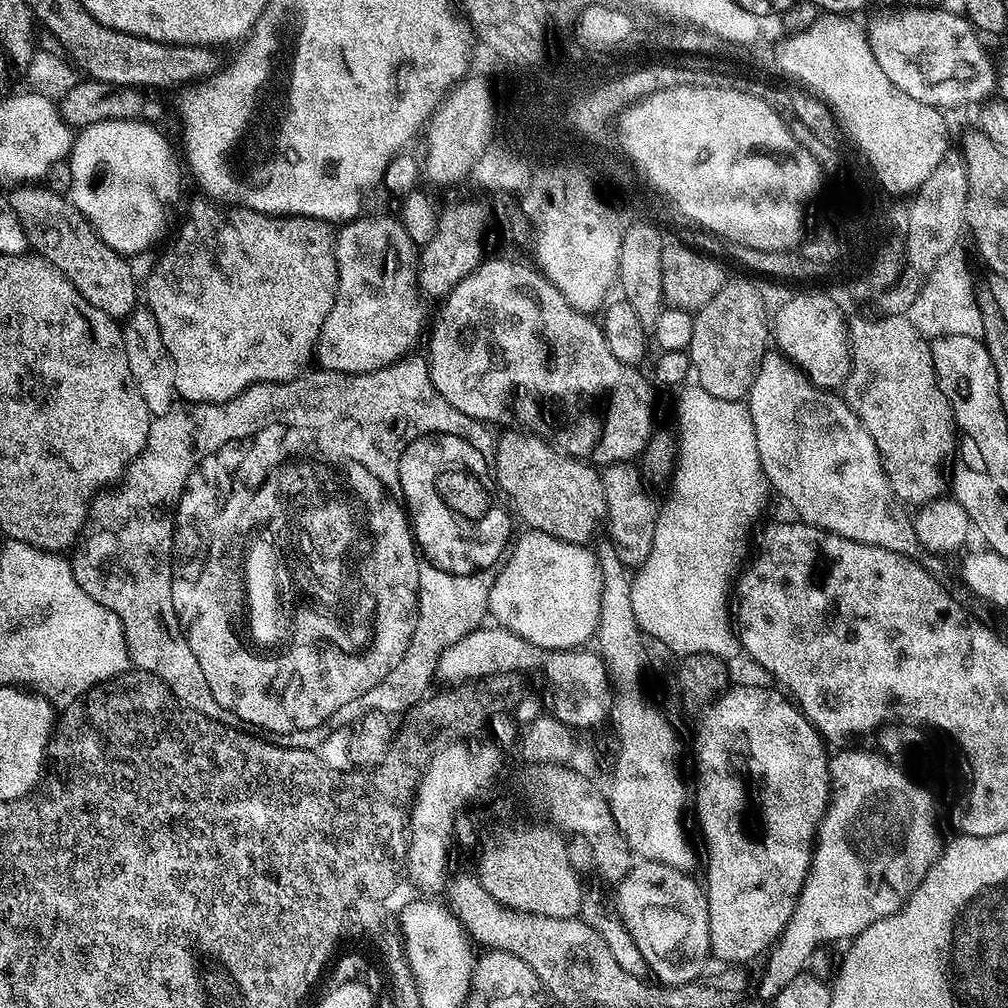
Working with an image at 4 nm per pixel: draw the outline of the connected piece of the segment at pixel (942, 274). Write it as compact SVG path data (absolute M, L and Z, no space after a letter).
M959 246L936 259L932 273L907 312L908 319L927 340L948 337L950 334L978 338L984 335L984 316L981 314L978 298L974 296L972 276L964 248Z

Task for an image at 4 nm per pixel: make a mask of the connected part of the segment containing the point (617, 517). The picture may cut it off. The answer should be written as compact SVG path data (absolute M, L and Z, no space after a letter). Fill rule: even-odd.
M631 463L610 464L603 469L604 493L606 494L606 532L612 535L614 551L618 558L629 570L637 570L642 567L648 558L650 550L654 550L654 530L658 515L658 502L648 493L644 485L645 477L639 467ZM640 472L641 476L640 477Z

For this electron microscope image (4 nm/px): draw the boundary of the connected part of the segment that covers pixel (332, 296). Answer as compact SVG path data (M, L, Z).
M199 198L188 208L188 217L184 220L184 225L180 228L180 233L176 236L176 241L165 250L160 256L160 261L152 268L152 273L148 276L148 281L143 281L142 296L146 301L146 307L149 312L154 314L154 318L158 322L158 330L162 334L162 342L166 346L166 350L170 354L170 358L174 362L174 370L176 371L176 395L181 401L189 404L221 404L227 400L233 400L238 394L242 394L251 386L251 384L282 384L292 380L294 377L301 375L309 367L310 361L313 359L316 351L316 339L322 330L322 322L326 322L326 314L330 314L330 310L336 301L336 237L334 235L334 228L331 223L315 220L309 216L268 216L265 212L255 212L249 208L242 208L239 206L229 206L221 204L217 201L207 198Z

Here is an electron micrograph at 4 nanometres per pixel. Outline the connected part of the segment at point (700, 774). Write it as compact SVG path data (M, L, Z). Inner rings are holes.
M740 684L737 688L729 687L720 693L710 707L704 709L699 717L700 725L696 728L694 804L696 800L696 820L700 823L700 832L704 835L704 848L708 851L706 891L712 931L712 950L715 959L732 964L728 966L744 966L747 960L752 960L755 956L763 957L784 933L784 927L788 925L794 914L800 892L808 877L812 855L820 834L820 825L824 823L824 816L828 813L828 805L834 795L834 772L830 767L830 752L828 756L829 749L826 747L824 737L816 731L815 726L805 718L799 707L783 691L772 688L763 688L760 684Z

